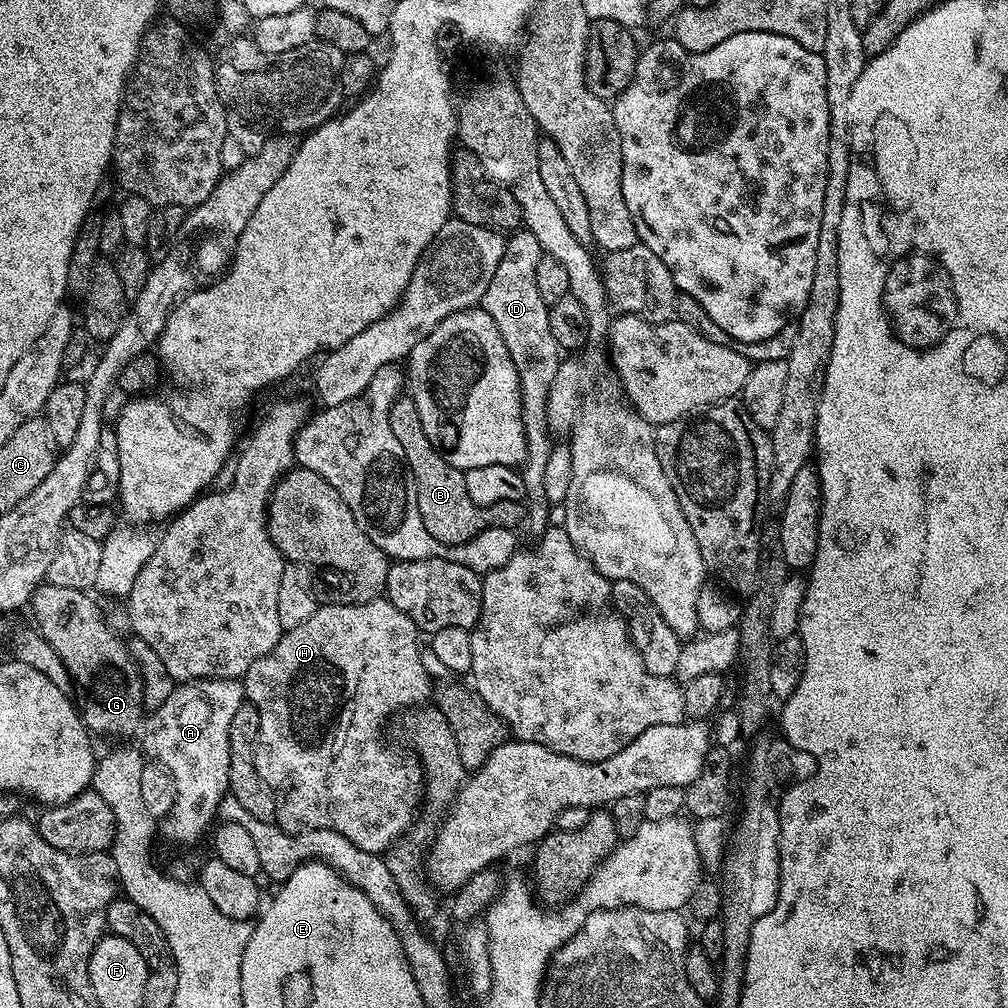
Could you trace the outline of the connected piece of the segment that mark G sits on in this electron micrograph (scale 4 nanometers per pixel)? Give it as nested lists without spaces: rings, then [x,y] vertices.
[[[43,583],[37,586],[30,601],[30,609],[36,615],[35,627],[40,635],[44,636],[50,646],[62,658],[66,670],[72,675],[77,685],[81,684],[84,689],[80,692],[78,708],[82,713],[84,727],[93,737],[99,736],[128,736],[132,731],[141,727],[146,716],[143,704],[142,674],[136,661],[128,652],[128,645],[114,629],[108,625],[106,617],[100,613],[100,608],[91,600],[85,590],[74,590],[70,586],[56,586]]]

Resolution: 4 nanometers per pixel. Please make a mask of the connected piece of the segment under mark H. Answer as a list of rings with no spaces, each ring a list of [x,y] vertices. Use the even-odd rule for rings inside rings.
[[[386,598],[371,600],[365,604],[332,604],[321,603],[302,622],[302,626],[294,626],[287,629],[281,635],[280,640],[272,650],[250,666],[250,670],[242,677],[244,694],[247,703],[253,704],[258,710],[258,738],[256,739],[256,765],[258,774],[262,774],[262,782],[274,794],[276,803],[275,823],[287,832],[306,831],[308,828],[321,828],[322,830],[334,830],[348,838],[350,842],[358,846],[359,850],[366,850],[383,854],[405,835],[413,827],[412,819],[422,804],[422,785],[424,773],[420,766],[420,760],[411,751],[395,752],[386,741],[380,737],[380,727],[388,720],[388,715],[399,704],[412,704],[408,706],[420,706],[424,700],[433,695],[434,680],[428,676],[425,667],[422,666],[422,639],[416,624],[398,606],[394,606]]]

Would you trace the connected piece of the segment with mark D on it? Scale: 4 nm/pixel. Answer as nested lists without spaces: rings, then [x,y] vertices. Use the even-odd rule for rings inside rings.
[[[516,230],[505,239],[502,262],[486,286],[486,294],[480,299],[479,307],[494,318],[494,326],[510,350],[510,358],[518,370],[520,383],[520,401],[522,402],[522,426],[528,443],[528,458],[522,468],[524,483],[532,486],[543,481],[546,462],[550,458],[553,445],[548,444],[550,436],[548,426],[548,399],[550,386],[554,386],[554,374],[558,374],[562,363],[562,349],[554,342],[554,333],[550,330],[548,304],[538,295],[537,271],[538,258],[545,255],[538,238],[527,230]]]

